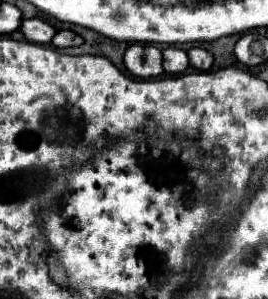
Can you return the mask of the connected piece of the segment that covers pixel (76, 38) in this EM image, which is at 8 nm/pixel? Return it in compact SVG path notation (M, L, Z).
M61 30L53 38L55 48L69 48L69 46L81 46L81 44L83 44L83 38L71 30Z

